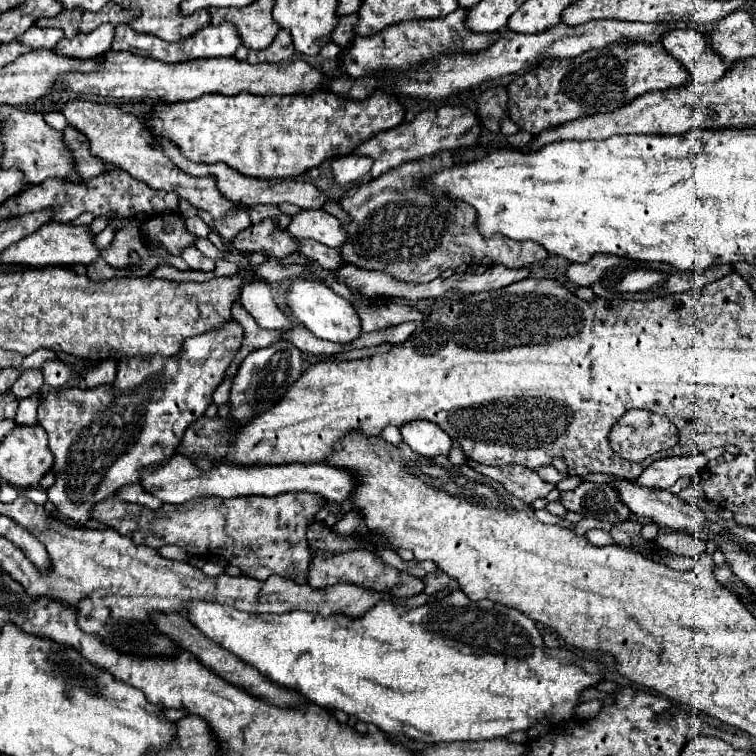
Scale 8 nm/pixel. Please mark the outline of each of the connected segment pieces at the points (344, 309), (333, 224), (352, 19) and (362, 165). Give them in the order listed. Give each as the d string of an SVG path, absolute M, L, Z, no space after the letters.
M314 279L292 281L292 285L286 289L286 301L292 315L320 339L328 339L334 343L348 343L356 339L360 333L360 319L354 307L344 297L336 295L330 287L326 287L322 281Z
M300 211L294 215L292 223L288 225L290 235L298 239L316 239L318 243L326 247L340 247L346 243L348 233L338 223L336 217L332 217L326 211Z
M356 15L338 17L338 25L332 33L332 41L340 47L346 47L350 43L350 39L354 37L354 25L356 25Z
M342 155L342 157L332 159L332 175L334 175L334 181L340 187L356 183L360 179L368 179L370 169L372 169L372 159L370 157Z

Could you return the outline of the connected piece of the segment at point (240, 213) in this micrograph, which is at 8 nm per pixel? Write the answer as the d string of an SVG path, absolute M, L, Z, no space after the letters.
M238 209L234 213L224 215L218 221L212 221L212 227L218 231L218 235L222 239L234 239L234 235L238 235L242 229L246 229L250 225L252 225L252 221L250 221L246 209Z

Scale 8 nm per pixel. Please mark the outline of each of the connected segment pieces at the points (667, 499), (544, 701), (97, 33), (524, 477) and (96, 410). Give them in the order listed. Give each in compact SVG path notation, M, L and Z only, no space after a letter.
M628 479L614 481L612 485L620 491L622 501L632 509L632 513L652 519L662 527L698 533L706 525L706 515L696 505L682 503L670 491L646 489Z
M460 589L416 609L378 601L360 617L346 613L322 617L306 611L254 615L204 599L186 601L184 605L188 621L204 637L254 667L272 683L296 691L328 711L344 711L376 725L384 733L404 735L424 745L500 739L514 731L526 731L540 719L550 719L552 723L570 721L574 709L582 703L582 691L596 687L604 679L604 667L596 659L570 647L546 647L536 623L522 611L488 599L470 601Z
M100 25L98 29L94 29L90 33L82 33L74 39L60 39L58 45L54 47L54 51L58 51L58 55L66 55L66 57L92 59L92 57L104 55L110 49L112 37L114 37L114 25Z
M470 461L478 473L502 483L508 493L531 504L540 497L545 497L556 488L555 485L542 481L536 471L522 467L522 465L502 465L502 467L488 467L476 461Z
M228 321L222 329L184 339L180 357L148 355L120 361L118 381L112 385L100 385L94 389L72 387L40 393L40 425L48 433L48 447L54 453L52 471L56 473L56 483L48 489L48 499L56 505L56 509L64 517L70 517L72 521L78 521L88 529L98 527L98 523L88 517L92 505L104 501L116 489L136 483L142 467L160 465L174 455L174 449L180 445L186 427L194 419L198 419L212 403L216 387L222 383L226 369L242 347L242 339L242 325L236 321Z

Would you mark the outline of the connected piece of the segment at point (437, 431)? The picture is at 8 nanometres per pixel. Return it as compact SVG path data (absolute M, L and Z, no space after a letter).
M412 421L400 427L404 441L410 445L412 451L424 457L448 457L452 449L452 439L434 423L430 421Z

